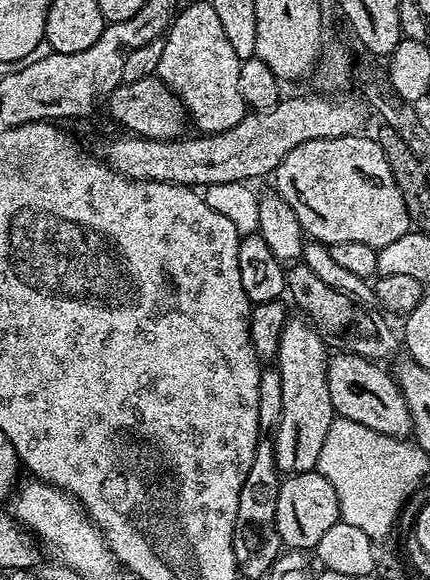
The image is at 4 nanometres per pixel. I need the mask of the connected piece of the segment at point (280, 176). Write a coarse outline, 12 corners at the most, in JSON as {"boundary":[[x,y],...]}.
{"boundary":[[377,138],[296,145],[276,194],[324,243],[411,230]]}

